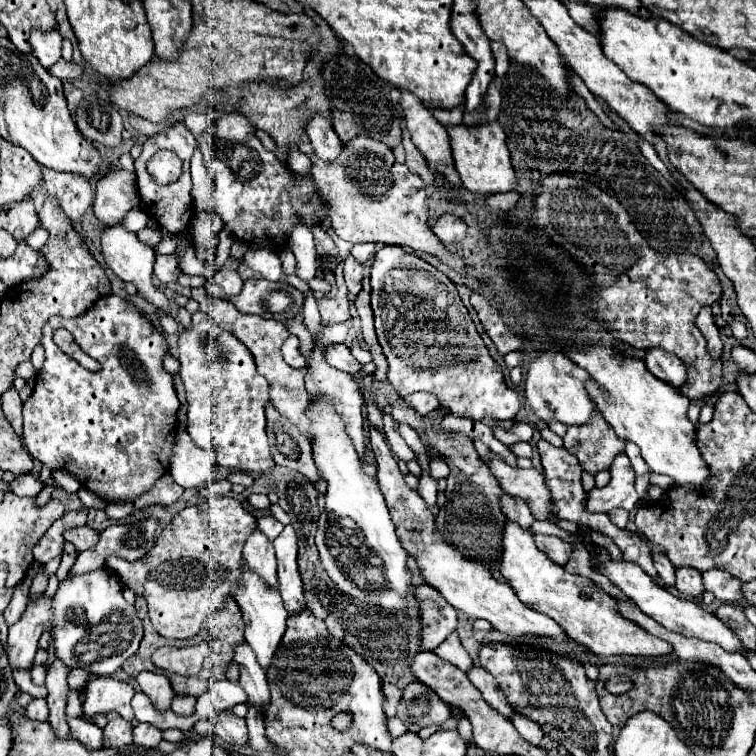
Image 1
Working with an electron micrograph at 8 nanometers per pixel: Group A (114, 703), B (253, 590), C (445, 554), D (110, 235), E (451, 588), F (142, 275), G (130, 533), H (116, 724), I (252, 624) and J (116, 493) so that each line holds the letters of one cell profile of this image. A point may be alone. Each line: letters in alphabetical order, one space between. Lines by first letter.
A
B I
C E
D F
G
H
J

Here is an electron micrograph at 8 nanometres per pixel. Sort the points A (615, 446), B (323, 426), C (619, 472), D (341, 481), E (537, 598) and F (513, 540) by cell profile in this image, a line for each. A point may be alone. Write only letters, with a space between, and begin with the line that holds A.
A
B D
C
E F

